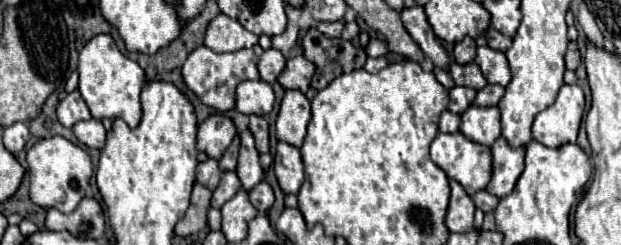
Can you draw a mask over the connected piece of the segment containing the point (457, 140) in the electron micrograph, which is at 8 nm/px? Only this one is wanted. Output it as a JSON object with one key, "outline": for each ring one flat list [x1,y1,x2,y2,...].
{"outline":[[461,132,437,134,431,144,431,160,449,180,457,180,469,196,485,190,491,180,493,166,489,146,471,142]]}

